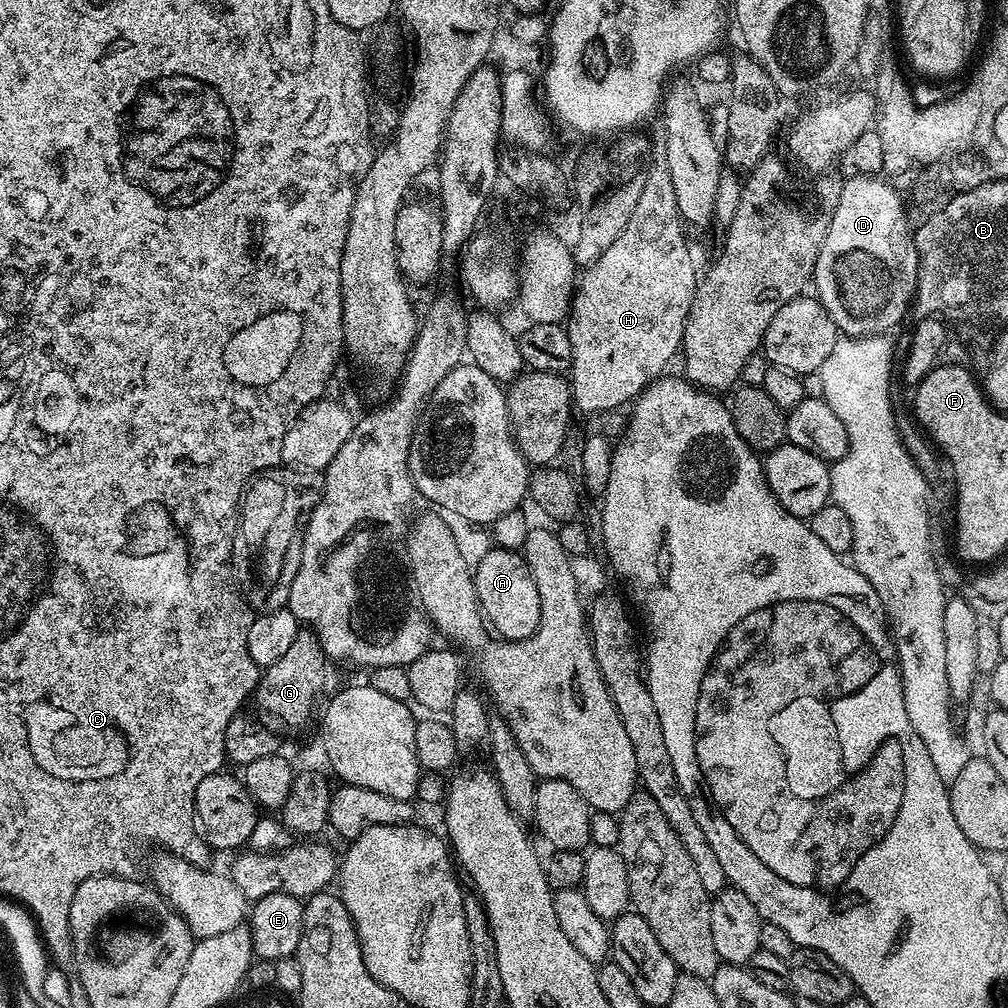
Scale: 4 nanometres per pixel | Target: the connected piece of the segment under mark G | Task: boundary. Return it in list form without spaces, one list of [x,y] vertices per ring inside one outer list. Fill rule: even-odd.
[[[301,630],[290,645],[290,650],[286,650],[278,662],[263,669],[254,691],[257,706],[288,728],[302,727],[311,718],[312,711],[316,708],[316,699],[324,688],[324,664],[326,665],[326,657],[316,637],[311,631]]]

